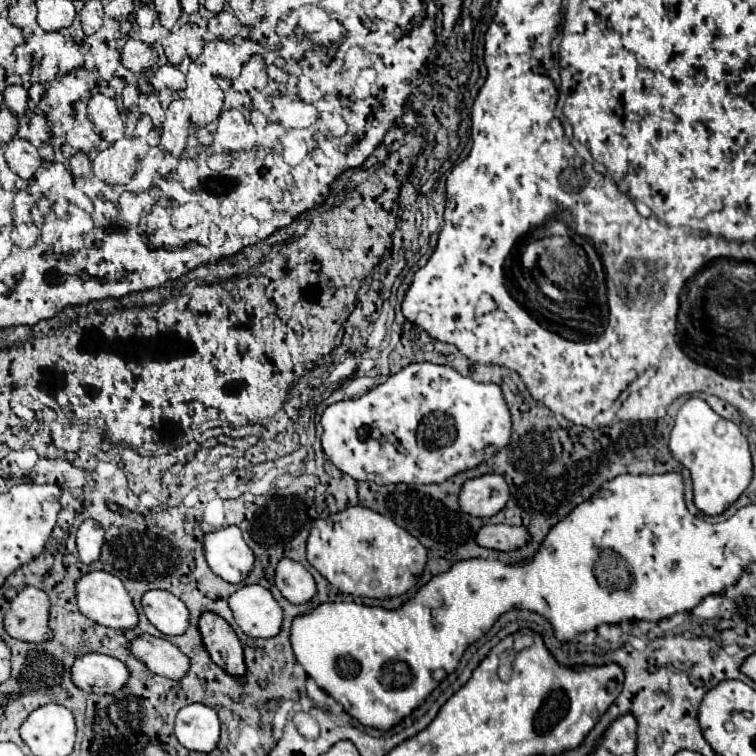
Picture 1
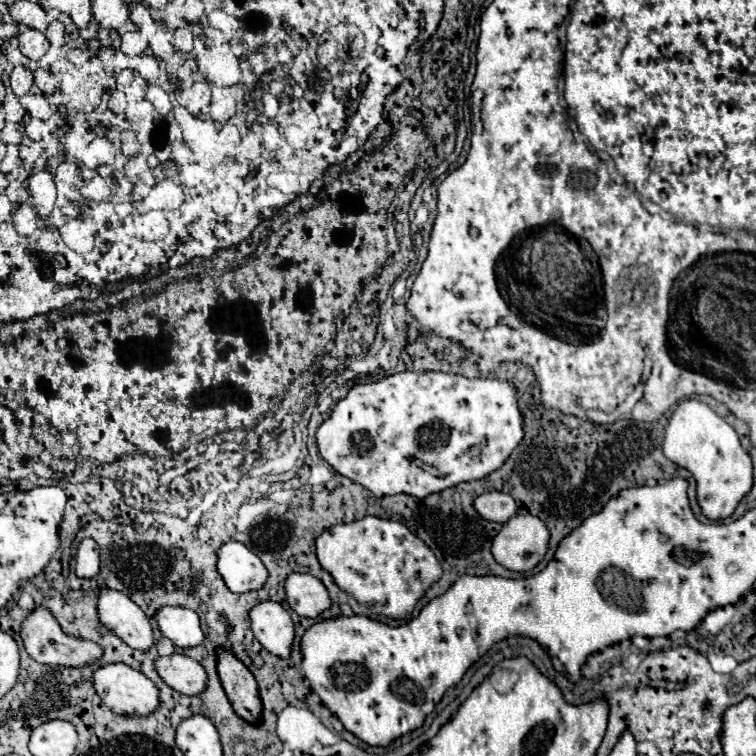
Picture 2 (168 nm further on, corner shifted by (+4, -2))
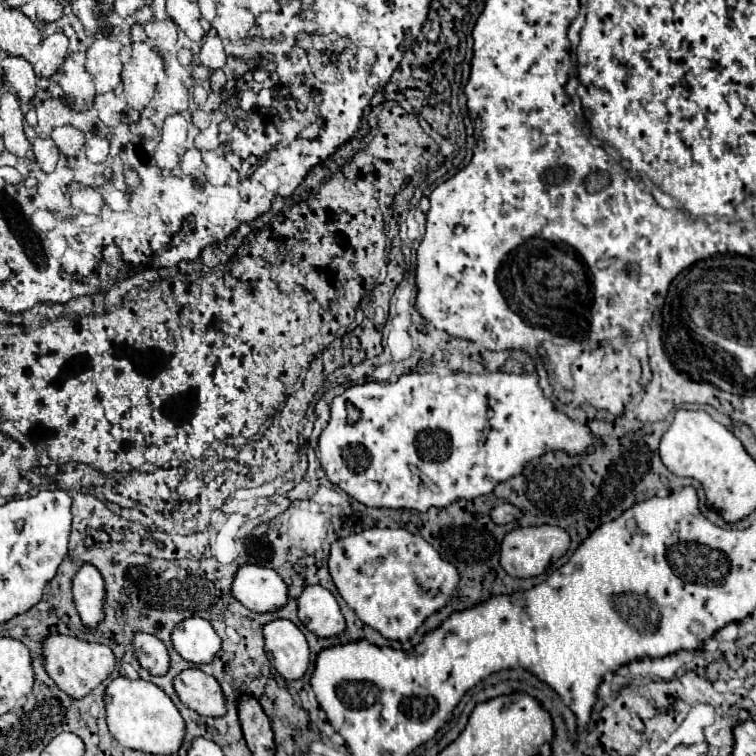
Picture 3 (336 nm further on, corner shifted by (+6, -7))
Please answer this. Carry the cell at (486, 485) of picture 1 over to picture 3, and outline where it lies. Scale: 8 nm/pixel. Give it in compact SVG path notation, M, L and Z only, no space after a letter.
M502 504L502 506L492 508L490 518L494 518L494 524L508 524L508 522L520 518L520 510L510 504Z

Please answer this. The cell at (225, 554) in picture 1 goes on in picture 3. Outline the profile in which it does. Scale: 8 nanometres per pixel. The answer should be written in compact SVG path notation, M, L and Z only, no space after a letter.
M244 564L236 570L232 594L254 612L270 612L286 604L284 580L274 570L256 564Z

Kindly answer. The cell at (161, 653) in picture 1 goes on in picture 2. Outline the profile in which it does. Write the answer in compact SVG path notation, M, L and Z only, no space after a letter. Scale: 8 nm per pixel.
M182 653L158 657L156 671L172 689L180 691L182 695L190 695L190 697L202 693L208 683L204 667L198 661Z

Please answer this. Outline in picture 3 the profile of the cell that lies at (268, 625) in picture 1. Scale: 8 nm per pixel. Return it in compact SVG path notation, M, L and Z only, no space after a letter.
M276 618L262 628L262 634L270 664L286 680L300 678L306 672L310 660L310 650L300 628L290 620Z

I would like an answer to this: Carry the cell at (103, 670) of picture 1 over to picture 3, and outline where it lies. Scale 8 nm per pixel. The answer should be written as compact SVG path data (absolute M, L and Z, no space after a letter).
M118 676L108 684L104 704L108 728L112 736L126 748L142 750L148 754L172 754L180 748L184 738L184 720L172 700L156 684L142 678L132 680Z

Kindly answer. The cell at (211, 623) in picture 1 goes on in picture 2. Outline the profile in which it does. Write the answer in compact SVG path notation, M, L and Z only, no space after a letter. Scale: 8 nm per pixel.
M220 649L218 675L222 687L238 717L256 725L262 721L262 701L258 695L258 683L248 667L238 661L228 649Z

